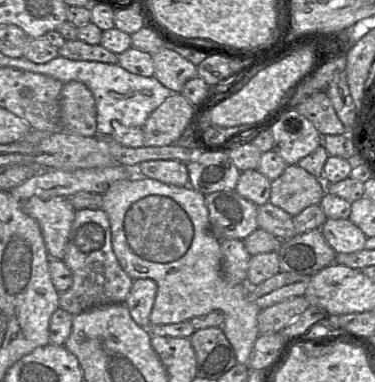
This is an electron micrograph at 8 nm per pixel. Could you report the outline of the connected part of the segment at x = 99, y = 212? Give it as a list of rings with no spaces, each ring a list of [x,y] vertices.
[[[80,209],[75,211],[63,262],[72,273],[73,283],[68,290],[59,294],[59,308],[74,316],[95,307],[125,302],[133,280],[122,269],[113,252],[110,222],[107,214],[102,209]]]

